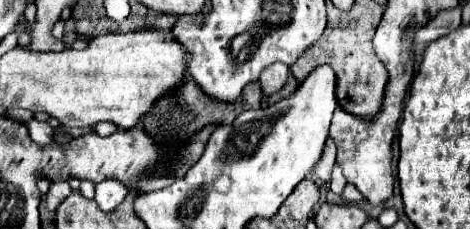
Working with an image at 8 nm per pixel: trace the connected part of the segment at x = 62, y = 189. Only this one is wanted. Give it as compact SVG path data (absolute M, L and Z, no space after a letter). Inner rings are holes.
M63 180L61 182L53 182L49 192L47 192L47 208L53 212L69 194L71 194L71 188L69 188L67 182L63 182Z

